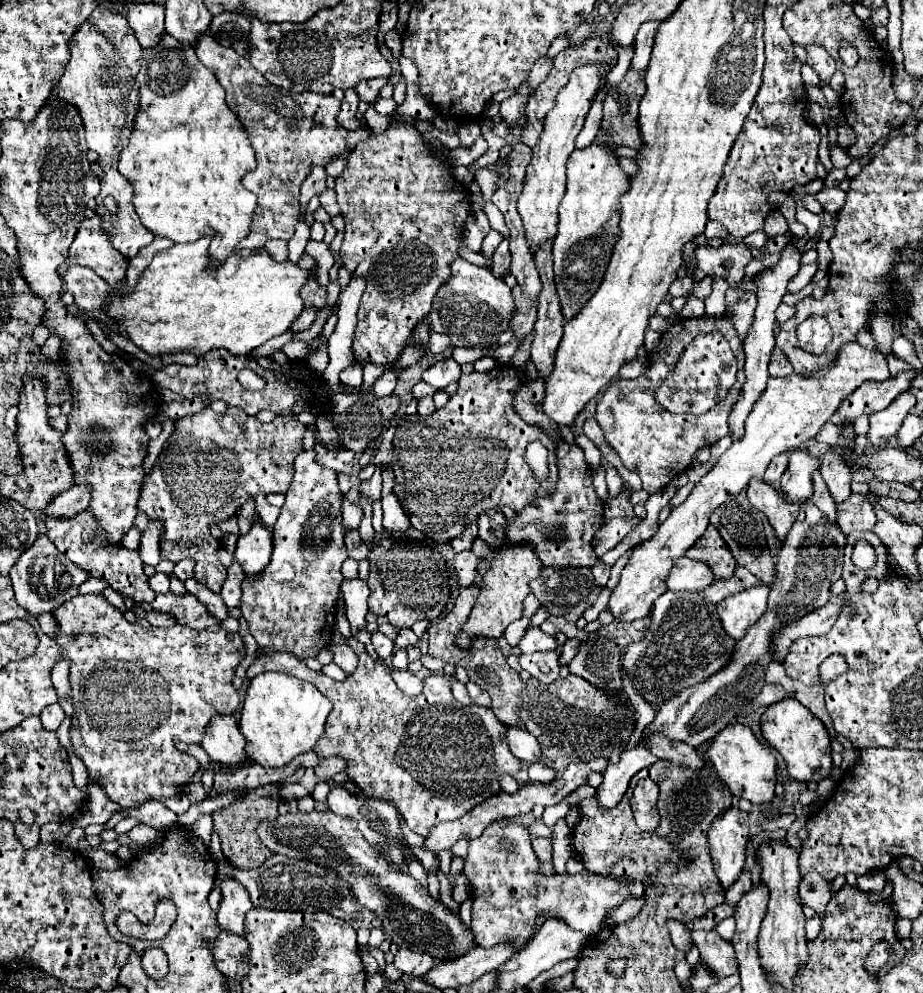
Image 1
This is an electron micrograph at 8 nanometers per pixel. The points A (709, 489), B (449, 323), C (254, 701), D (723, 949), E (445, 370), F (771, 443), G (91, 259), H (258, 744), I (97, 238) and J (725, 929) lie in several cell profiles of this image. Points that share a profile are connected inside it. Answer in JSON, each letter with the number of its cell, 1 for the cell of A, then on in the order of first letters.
{"A":1,"B":2,"C":3,"D":4,"E":5,"F":1,"G":6,"H":3,"I":6,"J":7}

